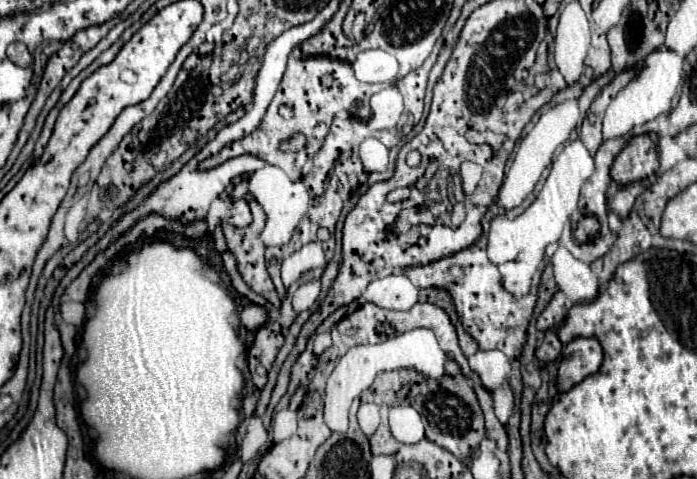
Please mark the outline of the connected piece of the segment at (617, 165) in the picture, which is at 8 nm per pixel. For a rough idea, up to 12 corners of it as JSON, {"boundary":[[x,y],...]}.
{"boundary":[[639,135],[617,155],[611,179],[623,187],[659,169],[657,145]]}

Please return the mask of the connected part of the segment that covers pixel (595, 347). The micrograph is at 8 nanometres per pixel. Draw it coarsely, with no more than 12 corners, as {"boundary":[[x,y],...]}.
{"boundary":[[575,337],[563,349],[557,375],[567,391],[597,373],[603,349],[591,337]]}

